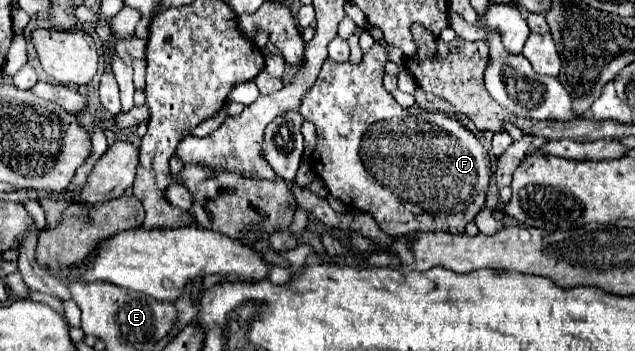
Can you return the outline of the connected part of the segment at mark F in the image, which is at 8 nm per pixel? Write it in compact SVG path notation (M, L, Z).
M374 42L374 46L368 52L364 52L360 64L334 62L332 58L326 58L324 60L324 66L322 66L322 70L320 70L314 86L304 94L302 106L300 106L302 116L316 126L316 134L318 134L318 144L316 144L316 150L312 154L312 166L314 166L316 174L324 180L330 196L342 200L348 208L364 210L364 212L372 214L376 218L378 226L388 236L398 238L398 236L412 234L412 232L436 232L436 230L452 232L452 234L462 234L464 232L464 226L474 220L474 216L480 212L480 208L484 206L484 200L486 200L486 190L488 190L488 182L490 182L490 158L488 158L488 152L478 142L478 138L466 126L460 124L458 118L454 118L450 114L444 114L444 112L428 112L428 110L422 110L418 106L412 106L412 108L398 106L396 100L392 98L392 94L382 84L386 62L388 62L388 50L380 42Z

